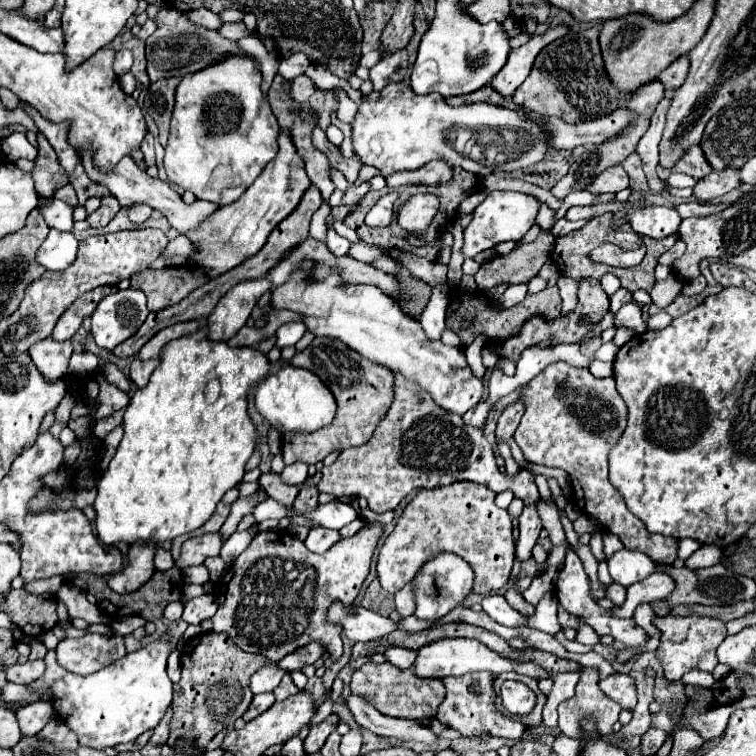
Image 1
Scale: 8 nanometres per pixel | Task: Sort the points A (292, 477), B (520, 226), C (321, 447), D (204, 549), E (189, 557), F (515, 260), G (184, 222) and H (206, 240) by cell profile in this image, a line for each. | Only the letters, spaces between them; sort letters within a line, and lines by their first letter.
A
B
C
D E
F
G
H

